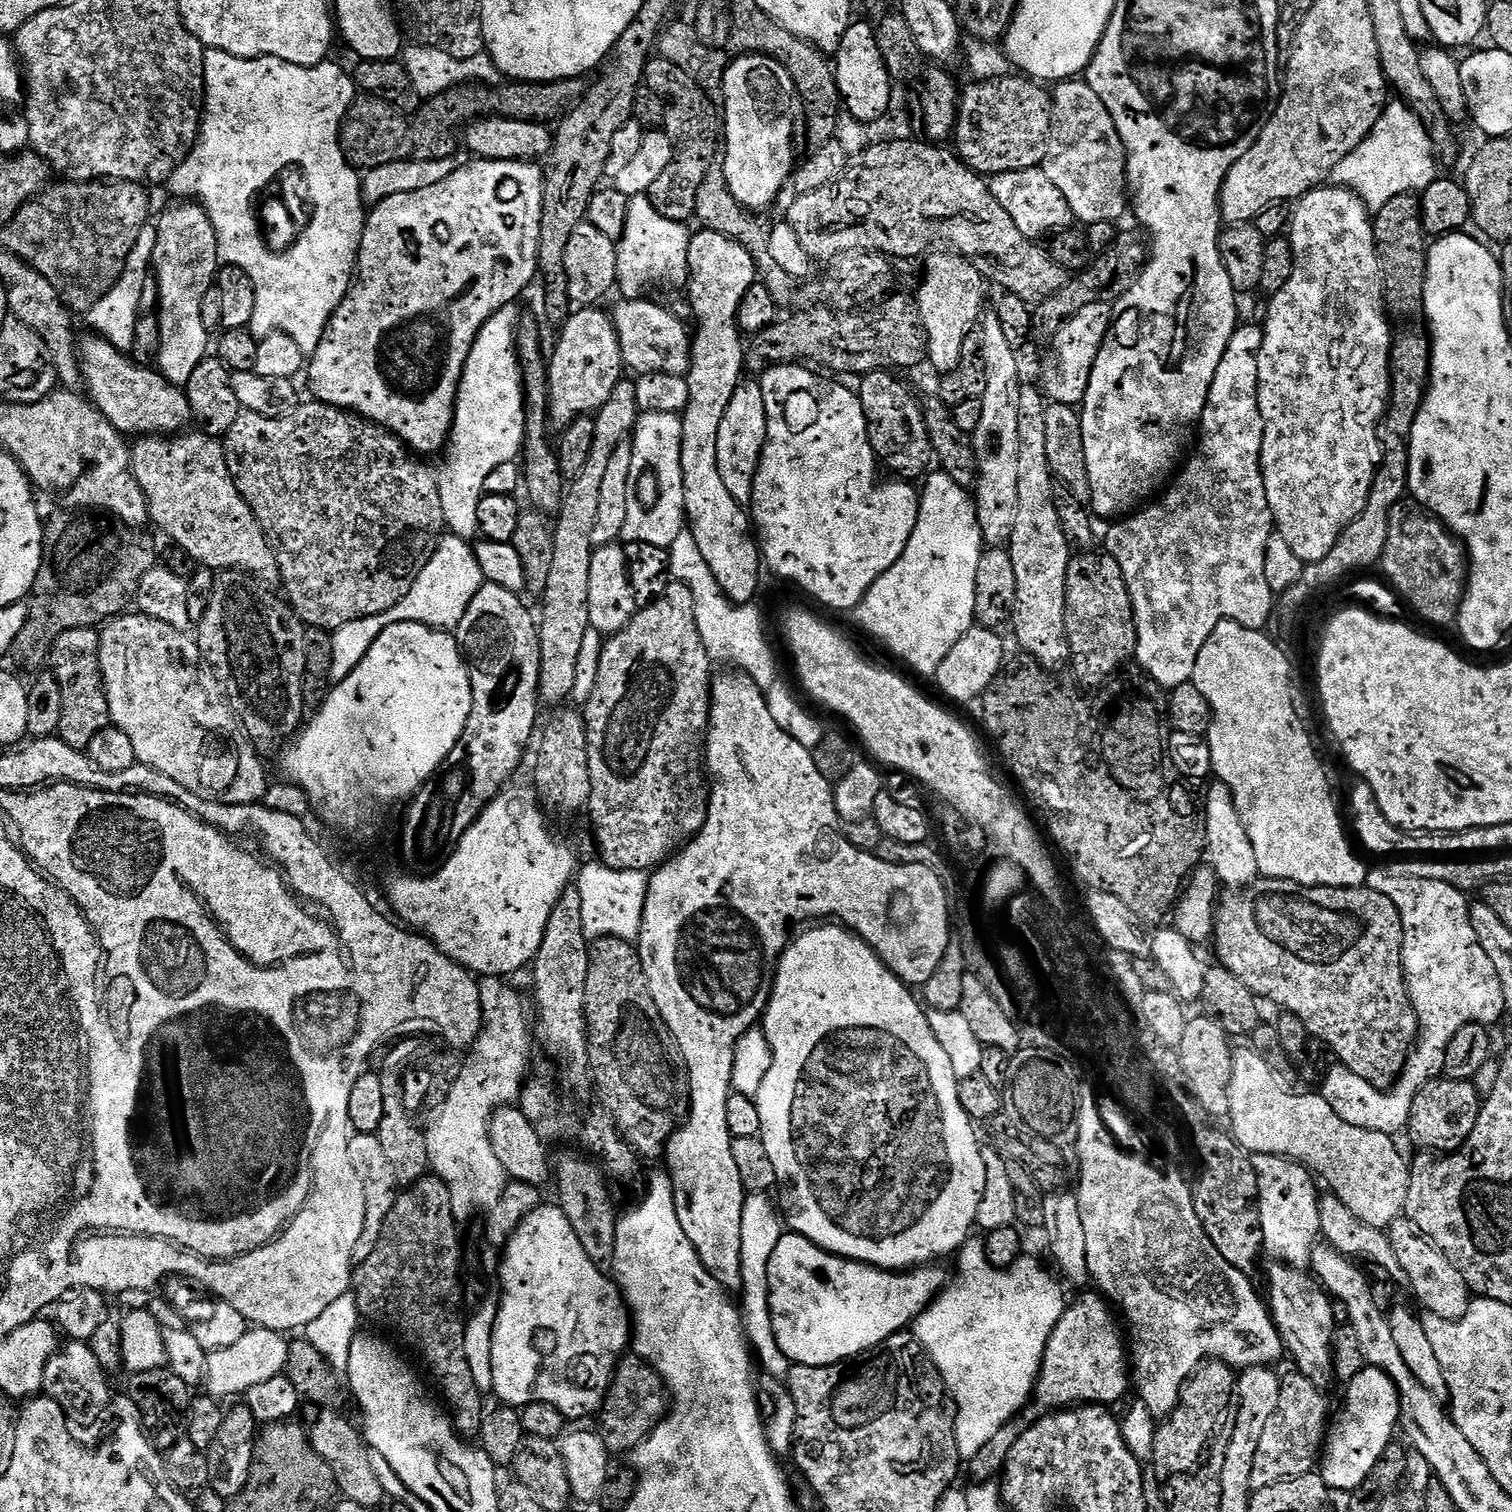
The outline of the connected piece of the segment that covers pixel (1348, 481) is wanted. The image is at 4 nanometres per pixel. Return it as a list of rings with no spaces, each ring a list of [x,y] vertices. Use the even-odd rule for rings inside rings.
[[[1321,186],[1321,187],[1319,187],[1319,188],[1313,188],[1313,189],[1312,189],[1312,191],[1310,191],[1310,192],[1308,192],[1308,193],[1306,193],[1306,195],[1304,195],[1304,196],[1301,196],[1301,197],[1300,197],[1300,199],[1299,199],[1299,200],[1297,200],[1297,201],[1295,201],[1295,204],[1294,204],[1294,207],[1293,207],[1293,208],[1292,208],[1292,209],[1291,209],[1291,212],[1290,212],[1290,239],[1291,239],[1291,242],[1292,242],[1292,253],[1293,253],[1293,254],[1294,254],[1294,266],[1293,266],[1293,267],[1292,267],[1292,273],[1291,273],[1291,274],[1290,274],[1290,282],[1286,282],[1286,286],[1282,286],[1282,290],[1278,290],[1278,291],[1277,291],[1277,292],[1275,292],[1275,294],[1274,294],[1274,295],[1273,295],[1273,296],[1272,296],[1272,297],[1271,297],[1271,299],[1269,299],[1269,300],[1272,300],[1272,301],[1270,301],[1270,302],[1269,302],[1269,304],[1268,304],[1268,317],[1266,317],[1266,318],[1265,318],[1265,320],[1262,320],[1262,327],[1263,327],[1263,329],[1264,329],[1264,341],[1263,341],[1263,342],[1262,342],[1262,346],[1261,346],[1261,347],[1260,347],[1260,353],[1259,353],[1259,354],[1258,354],[1258,406],[1259,406],[1259,407],[1260,407],[1260,409],[1261,409],[1261,410],[1262,410],[1262,422],[1263,422],[1263,423],[1264,423],[1264,437],[1263,437],[1263,438],[1262,438],[1262,454],[1261,454],[1261,455],[1260,455],[1260,468],[1261,468],[1261,470],[1263,470],[1263,471],[1264,471],[1264,485],[1265,485],[1265,486],[1266,486],[1266,498],[1267,498],[1267,499],[1268,499],[1268,505],[1269,505],[1269,506],[1270,506],[1270,510],[1271,510],[1271,511],[1272,511],[1272,523],[1273,523],[1273,525],[1274,525],[1274,528],[1275,528],[1275,531],[1277,531],[1277,532],[1280,532],[1280,533],[1281,533],[1281,534],[1282,534],[1282,538],[1286,538],[1286,542],[1287,542],[1287,543],[1288,543],[1288,545],[1289,545],[1289,546],[1290,546],[1290,547],[1291,547],[1291,548],[1292,548],[1292,549],[1293,549],[1293,550],[1294,550],[1294,554],[1298,554],[1298,558],[1302,558],[1302,559],[1303,559],[1303,560],[1304,560],[1304,563],[1305,563],[1305,564],[1313,564],[1313,563],[1314,563],[1314,562],[1318,562],[1318,561],[1319,561],[1319,560],[1321,560],[1321,559],[1322,559],[1322,558],[1326,558],[1326,554],[1330,554],[1330,550],[1331,550],[1331,549],[1332,549],[1332,547],[1333,547],[1333,546],[1334,546],[1334,542],[1338,542],[1338,538],[1339,538],[1339,537],[1340,537],[1340,536],[1341,536],[1341,534],[1342,534],[1342,533],[1343,533],[1343,532],[1344,532],[1344,531],[1345,531],[1345,530],[1346,530],[1346,526],[1350,526],[1350,525],[1351,525],[1351,524],[1352,524],[1352,523],[1353,523],[1353,522],[1355,522],[1355,521],[1356,521],[1356,520],[1357,520],[1357,518],[1358,518],[1358,517],[1360,517],[1360,515],[1361,515],[1361,514],[1362,514],[1362,510],[1363,510],[1363,509],[1364,509],[1364,507],[1365,507],[1365,506],[1366,506],[1366,498],[1367,498],[1367,497],[1368,497],[1368,495],[1369,495],[1369,494],[1370,494],[1370,486],[1371,486],[1371,485],[1372,485],[1372,483],[1373,483],[1373,482],[1374,482],[1374,474],[1375,474],[1375,473],[1376,473],[1376,465],[1377,465],[1377,464],[1379,464],[1379,462],[1380,462],[1380,432],[1379,432],[1379,431],[1378,431],[1378,429],[1379,429],[1379,428],[1380,428],[1380,427],[1381,427],[1381,424],[1382,424],[1382,421],[1383,421],[1383,419],[1384,419],[1384,413],[1385,413],[1385,412],[1387,412],[1387,410],[1388,410],[1388,390],[1389,390],[1389,387],[1390,387],[1390,381],[1389,381],[1389,378],[1388,378],[1388,351],[1389,351],[1389,350],[1391,350],[1391,348],[1392,348],[1392,338],[1393,338],[1393,335],[1394,335],[1394,332],[1393,332],[1393,329],[1391,329],[1391,330],[1390,330],[1390,329],[1388,329],[1388,320],[1389,320],[1389,321],[1390,321],[1390,316],[1389,316],[1389,313],[1388,313],[1388,312],[1387,312],[1387,311],[1386,311],[1386,297],[1385,297],[1385,294],[1384,294],[1384,278],[1383,278],[1383,275],[1382,275],[1382,273],[1381,273],[1381,271],[1380,271],[1380,259],[1379,259],[1379,258],[1378,258],[1378,254],[1377,254],[1377,253],[1376,253],[1376,243],[1375,243],[1375,242],[1374,242],[1374,230],[1373,230],[1373,229],[1372,229],[1372,222],[1373,222],[1373,217],[1372,217],[1372,216],[1371,216],[1371,215],[1370,215],[1370,213],[1369,213],[1369,210],[1368,210],[1368,207],[1366,207],[1366,206],[1365,206],[1365,205],[1364,205],[1364,199],[1363,199],[1363,198],[1361,198],[1361,196],[1359,196],[1359,194],[1358,194],[1358,193],[1356,193],[1356,192],[1354,192],[1354,191],[1352,191],[1352,189],[1351,189],[1351,188],[1337,188],[1337,187],[1335,187],[1335,186]]]

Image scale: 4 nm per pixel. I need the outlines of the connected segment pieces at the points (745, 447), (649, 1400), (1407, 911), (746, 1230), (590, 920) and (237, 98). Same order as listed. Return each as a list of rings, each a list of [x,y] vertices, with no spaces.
[[[741,379],[740,385],[734,390],[734,398],[730,398],[730,406],[726,406],[726,415],[722,418],[722,426],[718,430],[718,471],[722,473],[722,482],[734,502],[751,505],[754,478],[767,440],[768,419],[766,402],[762,398],[762,386],[759,379]]]
[[[628,1354],[616,1365],[612,1384],[600,1405],[598,1431],[606,1442],[609,1453],[631,1453],[655,1428],[661,1424],[670,1411],[670,1393],[664,1379],[640,1356]]]
[[[1373,867],[1366,887],[1386,894],[1400,912],[1404,927],[1404,981],[1420,1023],[1419,1037],[1414,1050],[1408,1053],[1404,1073],[1391,1090],[1375,1088],[1366,1078],[1343,1066],[1331,1068],[1322,1083],[1324,1100],[1334,1106],[1334,1114],[1342,1122],[1389,1134],[1407,1129],[1410,1106],[1414,1106],[1418,1090],[1444,1076],[1446,1046],[1450,1046],[1454,1034],[1467,1024],[1495,1024],[1505,1015],[1502,982],[1498,982],[1498,970],[1494,970],[1486,950],[1482,950],[1472,925],[1469,897],[1446,882],[1396,872]]]
[[[748,1194],[744,1198],[742,1210],[742,1297],[744,1296],[744,1322],[746,1332],[756,1348],[757,1354],[764,1358],[773,1356],[778,1362],[784,1360],[782,1350],[774,1338],[772,1315],[768,1309],[768,1267],[772,1248],[778,1246],[782,1235],[782,1216],[777,1205],[768,1201],[764,1194]]]
[[[603,862],[595,863],[585,868],[583,865],[578,872],[584,933],[590,938],[613,936],[629,942],[639,941],[640,923],[648,893],[648,876],[634,870],[607,868]]]
[[[210,48],[204,54],[204,102],[200,134],[196,145],[190,149],[186,159],[172,171],[172,177],[166,182],[166,188],[176,198],[195,198],[208,211],[210,222],[214,222],[214,230],[218,234],[218,254],[224,264],[234,266],[238,270],[246,270],[250,274],[250,282],[256,287],[256,309],[250,325],[257,340],[266,338],[272,332],[285,332],[302,346],[305,357],[312,357],[318,350],[318,342],[322,342],[322,334],[330,322],[330,318],[338,310],[338,306],[352,289],[356,274],[356,256],[360,252],[360,236],[364,233],[365,217],[360,216],[362,197],[360,195],[361,177],[344,156],[340,145],[340,134],[344,117],[348,108],[358,95],[356,81],[348,76],[333,62],[315,64],[314,66],[294,66],[283,64],[273,56],[259,56],[253,60],[238,58],[234,54],[226,54],[217,48]]]

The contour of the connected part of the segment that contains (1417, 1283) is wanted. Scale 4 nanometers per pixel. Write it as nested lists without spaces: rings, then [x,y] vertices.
[[[1410,1219],[1395,1220],[1388,1225],[1386,1231],[1390,1246],[1394,1246],[1394,1255],[1398,1257],[1402,1270],[1406,1270],[1407,1287],[1412,1288],[1413,1294],[1420,1299],[1421,1306],[1425,1308],[1423,1311],[1447,1320],[1460,1320],[1470,1303],[1470,1289],[1462,1274],[1450,1262],[1450,1258],[1446,1258],[1446,1254],[1442,1254]]]

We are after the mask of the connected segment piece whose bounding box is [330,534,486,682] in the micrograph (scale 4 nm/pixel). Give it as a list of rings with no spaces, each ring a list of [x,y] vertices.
[[[442,536],[434,557],[426,564],[409,594],[401,602],[382,614],[367,616],[358,622],[346,622],[346,626],[331,633],[334,642],[334,666],[330,666],[330,674],[333,681],[346,679],[360,665],[370,646],[382,634],[382,630],[394,624],[413,621],[415,624],[439,628],[441,631],[455,631],[474,595],[483,591],[485,582],[473,545],[458,536]]]

